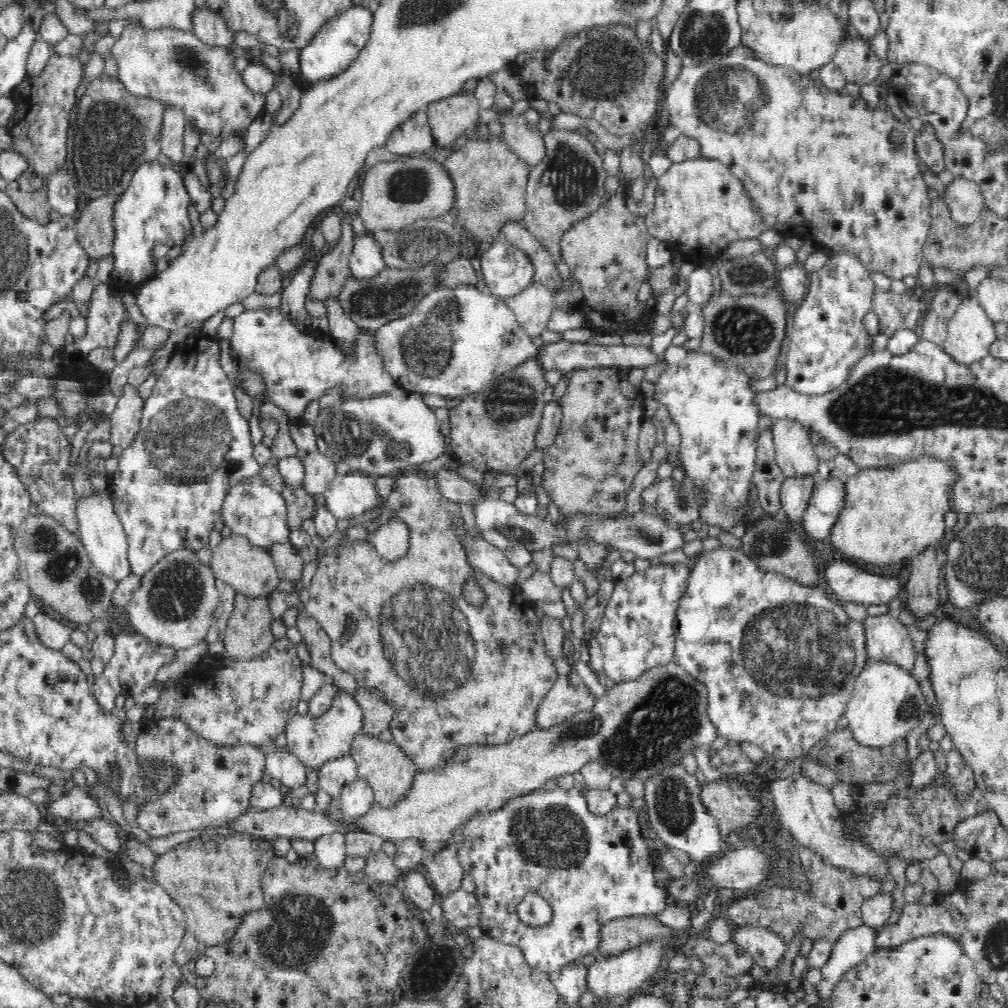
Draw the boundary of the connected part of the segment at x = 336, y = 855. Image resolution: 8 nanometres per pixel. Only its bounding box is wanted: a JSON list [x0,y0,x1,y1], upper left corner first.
[313,831,346,868]

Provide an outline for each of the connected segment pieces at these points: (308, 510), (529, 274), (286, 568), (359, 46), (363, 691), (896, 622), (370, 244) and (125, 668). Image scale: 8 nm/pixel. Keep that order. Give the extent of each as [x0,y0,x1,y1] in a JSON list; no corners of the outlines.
[[280,487,315,531],[479,240,535,299],[266,542,303,582],[300,2,376,83],[352,685,394,736],[862,613,915,671],[348,234,384,280],[102,625,174,699]]

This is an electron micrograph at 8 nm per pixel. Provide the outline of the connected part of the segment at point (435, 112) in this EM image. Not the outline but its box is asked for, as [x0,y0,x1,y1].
[426,90,479,146]

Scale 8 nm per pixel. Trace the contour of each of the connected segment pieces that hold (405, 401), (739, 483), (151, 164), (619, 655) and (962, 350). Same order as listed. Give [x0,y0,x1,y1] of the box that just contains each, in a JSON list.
[[314,386,450,478],[654,346,761,504],[110,159,190,290],[595,562,688,684],[944,296,998,364]]

